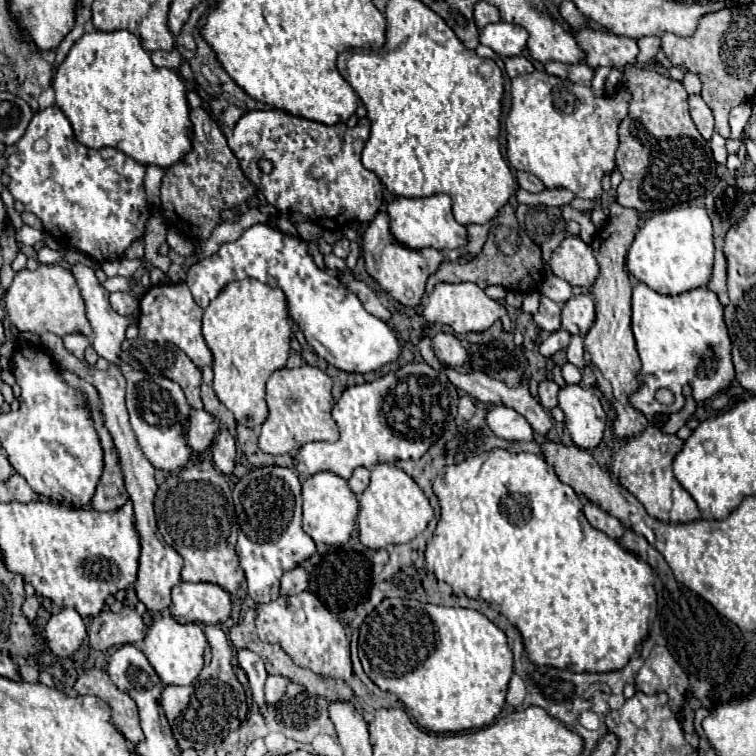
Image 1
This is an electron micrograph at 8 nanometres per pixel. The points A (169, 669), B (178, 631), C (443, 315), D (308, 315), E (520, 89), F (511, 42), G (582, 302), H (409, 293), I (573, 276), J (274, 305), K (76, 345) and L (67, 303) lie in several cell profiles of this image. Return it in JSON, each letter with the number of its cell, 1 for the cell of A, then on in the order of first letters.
{"A":1,"B":1,"C":2,"D":3,"E":4,"F":5,"G":6,"H":7,"I":8,"J":9,"K":10,"L":11}

